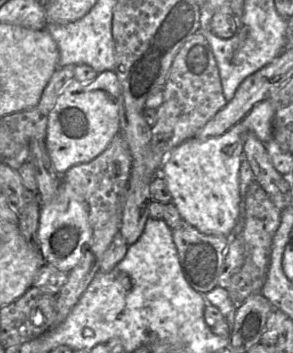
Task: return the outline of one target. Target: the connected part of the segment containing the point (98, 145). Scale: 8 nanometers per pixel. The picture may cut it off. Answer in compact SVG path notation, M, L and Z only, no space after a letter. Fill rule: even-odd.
M114 71L99 73L90 83L73 79L49 113L46 146L56 171L63 175L74 165L88 163L102 154L120 132L122 91Z

